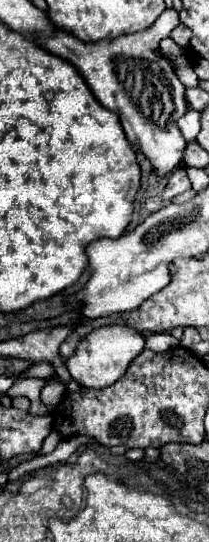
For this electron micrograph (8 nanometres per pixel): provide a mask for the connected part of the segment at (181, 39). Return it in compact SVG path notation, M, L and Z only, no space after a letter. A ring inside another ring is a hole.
M179 25L179 27L171 33L171 39L173 39L177 45L181 45L183 49L187 49L187 47L189 47L189 39L191 39L191 29L187 29L185 25Z

